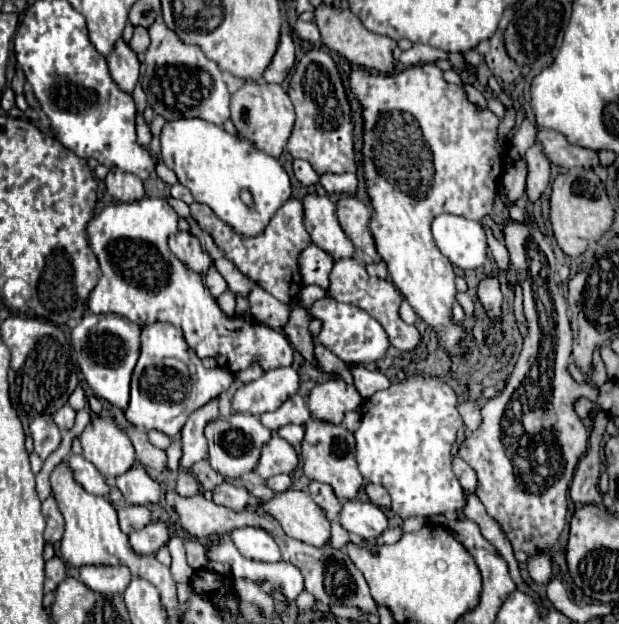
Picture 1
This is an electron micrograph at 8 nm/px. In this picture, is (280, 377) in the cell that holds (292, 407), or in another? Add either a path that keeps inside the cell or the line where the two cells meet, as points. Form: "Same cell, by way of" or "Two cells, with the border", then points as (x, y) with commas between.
Two cells, with the border (260, 417), (265, 412), (272, 412), (279, 408), (287, 398), (300, 393)

